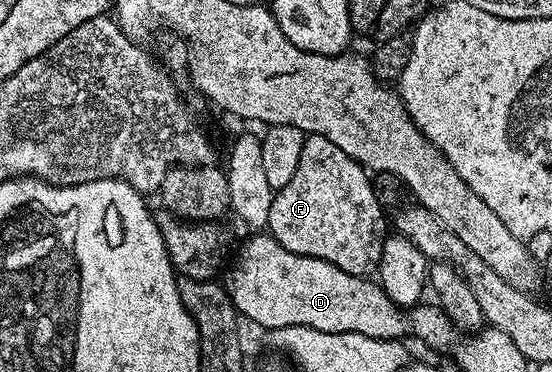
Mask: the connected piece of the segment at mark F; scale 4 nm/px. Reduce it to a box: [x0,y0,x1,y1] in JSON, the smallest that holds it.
[267,133,387,277]

